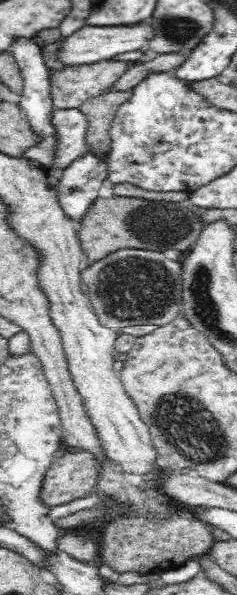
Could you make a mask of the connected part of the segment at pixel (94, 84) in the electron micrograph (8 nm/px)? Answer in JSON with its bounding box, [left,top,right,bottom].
[51,59,128,109]

